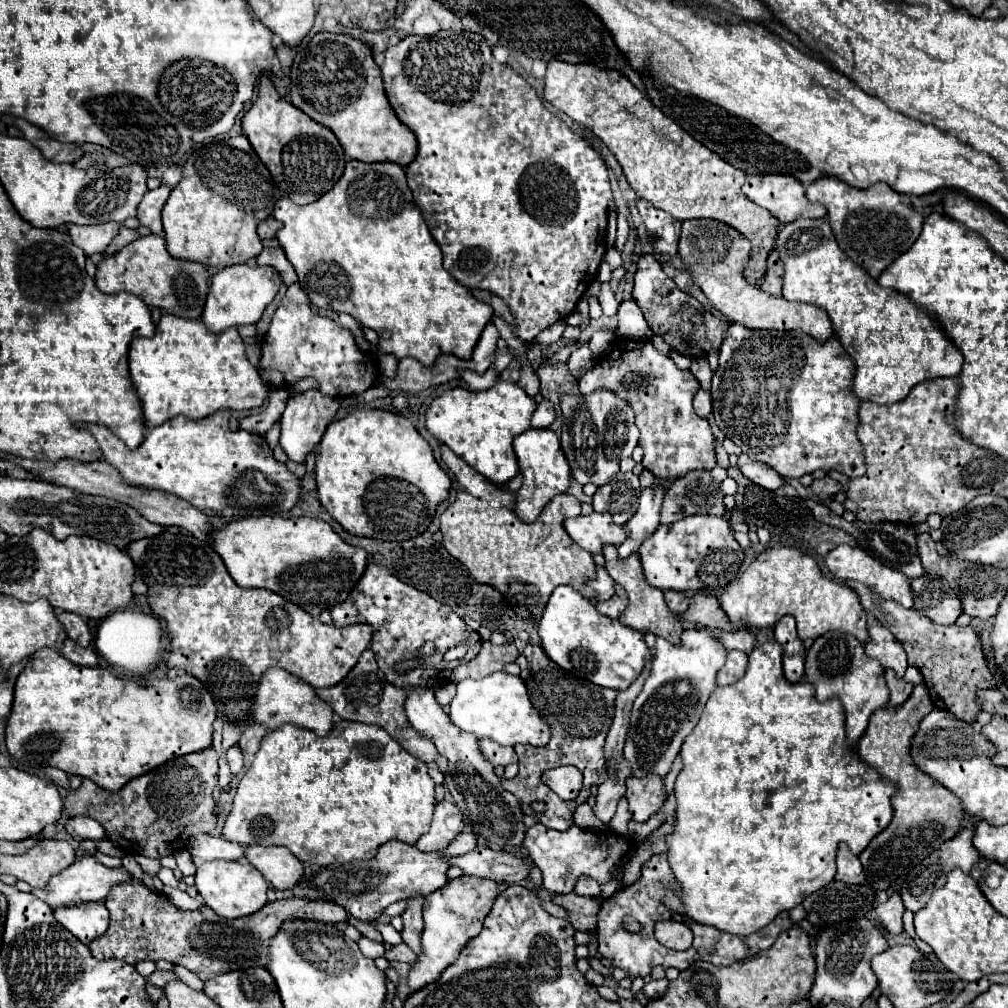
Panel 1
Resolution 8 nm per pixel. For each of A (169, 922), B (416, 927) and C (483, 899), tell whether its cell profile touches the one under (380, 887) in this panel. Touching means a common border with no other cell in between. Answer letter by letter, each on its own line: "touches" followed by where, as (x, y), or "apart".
A: touches (325, 900)
B: touches (414, 897)
C: touches (436, 889)

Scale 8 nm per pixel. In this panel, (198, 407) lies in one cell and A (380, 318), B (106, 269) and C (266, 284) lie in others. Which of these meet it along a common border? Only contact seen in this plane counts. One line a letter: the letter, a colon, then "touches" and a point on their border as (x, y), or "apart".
A: apart
B: touches (181, 316)
C: touches (215, 332)

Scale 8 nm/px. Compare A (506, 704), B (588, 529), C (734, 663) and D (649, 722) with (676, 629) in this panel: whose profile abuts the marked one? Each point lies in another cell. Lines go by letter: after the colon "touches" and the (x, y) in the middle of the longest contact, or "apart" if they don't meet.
A: apart
B: touches (607, 544)
C: apart
D: touches (669, 640)

